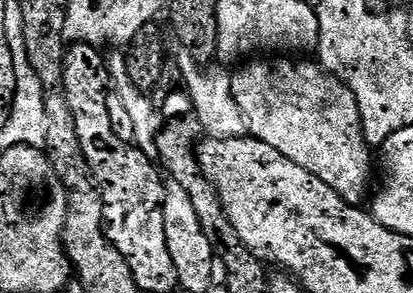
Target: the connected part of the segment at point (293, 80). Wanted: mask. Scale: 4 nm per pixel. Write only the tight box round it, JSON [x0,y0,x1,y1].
[231,58,375,205]

